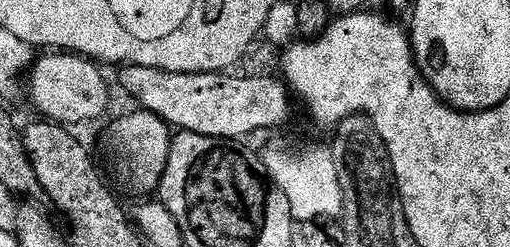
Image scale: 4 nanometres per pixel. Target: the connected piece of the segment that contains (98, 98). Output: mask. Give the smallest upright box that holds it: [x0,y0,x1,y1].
[28,51,108,125]

